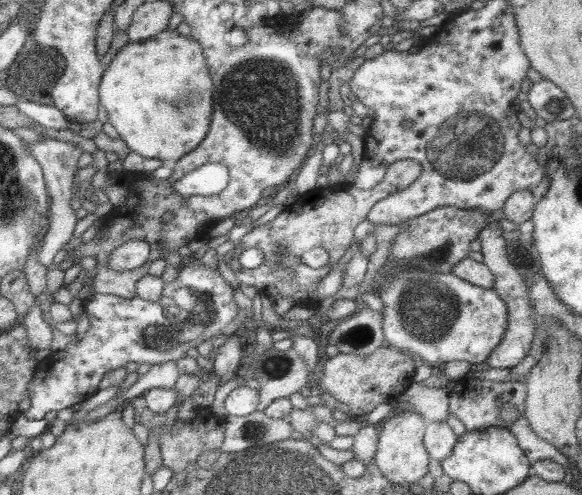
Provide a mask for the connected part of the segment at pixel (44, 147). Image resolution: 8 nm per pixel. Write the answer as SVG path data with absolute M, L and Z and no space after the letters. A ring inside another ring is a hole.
M44 138L42 141L30 142L23 140L32 152L35 160L42 166L44 172L44 181L46 182L48 194L52 198L52 203L48 212L49 230L43 238L43 245L40 248L40 261L48 268L53 263L53 257L61 248L73 239L74 232L77 228L77 215L71 207L71 198L73 198L74 178L79 164L81 149L75 147L70 142L61 142L60 140Z

